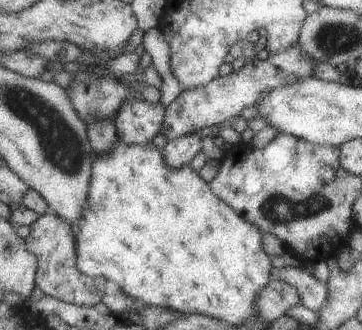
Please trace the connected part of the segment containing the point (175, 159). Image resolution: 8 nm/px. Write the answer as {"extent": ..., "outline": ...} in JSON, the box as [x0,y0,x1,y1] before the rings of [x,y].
{"extent":[162,133,203,169],"outline":[[[189,133],[177,139],[169,140],[162,149],[163,161],[169,169],[179,169],[183,165],[190,164],[192,159],[201,152],[203,136],[197,133]]]}

